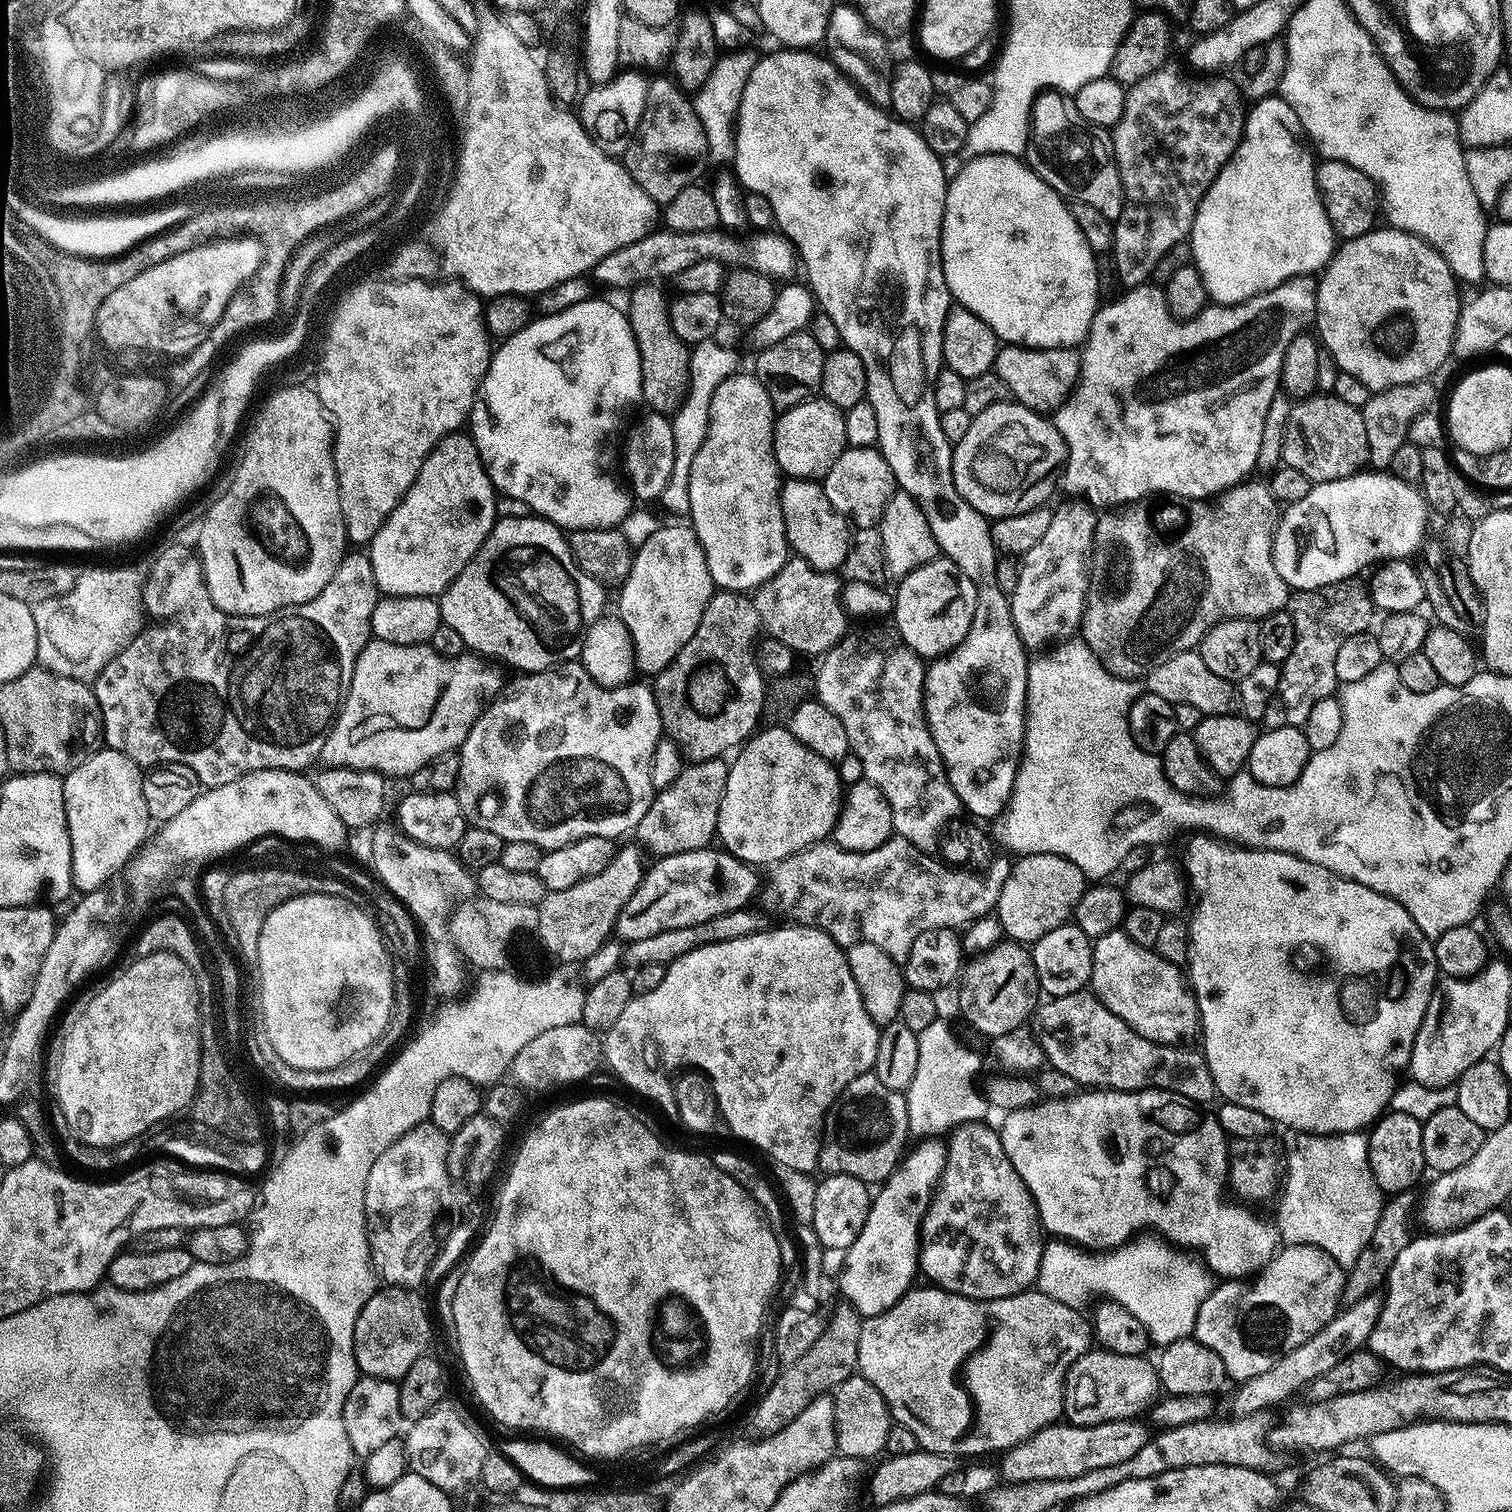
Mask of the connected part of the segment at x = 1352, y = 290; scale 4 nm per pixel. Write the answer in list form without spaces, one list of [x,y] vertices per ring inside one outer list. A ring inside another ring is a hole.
[[[1380,226],[1366,234],[1355,236],[1353,240],[1344,240],[1319,273],[1314,313],[1314,325],[1316,324],[1317,328],[1315,331],[1318,333],[1318,340],[1323,351],[1329,352],[1334,358],[1337,369],[1346,374],[1354,374],[1354,378],[1358,378],[1358,382],[1362,382],[1362,386],[1366,386],[1369,393],[1381,392],[1390,386],[1419,384],[1427,381],[1429,379],[1427,376],[1434,375],[1452,356],[1452,339],[1455,338],[1456,323],[1459,321],[1462,307],[1459,290],[1461,291],[1456,275],[1450,270],[1450,266],[1437,248],[1433,248],[1431,244],[1427,244],[1421,236],[1415,236],[1413,232],[1400,232],[1391,226]]]

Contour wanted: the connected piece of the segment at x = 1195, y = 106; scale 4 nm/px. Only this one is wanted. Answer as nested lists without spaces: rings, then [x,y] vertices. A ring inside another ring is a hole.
[[[1168,71],[1150,74],[1127,89],[1124,113],[1111,129],[1114,158],[1122,178],[1124,209],[1114,221],[1110,257],[1116,263],[1116,276],[1125,289],[1145,283],[1162,254],[1170,246],[1189,239],[1197,204],[1232,157],[1244,130],[1245,113],[1242,108],[1240,112],[1237,85],[1235,88],[1228,80],[1216,80],[1220,78],[1209,79],[1212,80],[1209,84],[1183,84],[1178,73]]]

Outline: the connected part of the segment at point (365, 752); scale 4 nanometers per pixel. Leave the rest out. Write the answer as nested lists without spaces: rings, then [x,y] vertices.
[[[375,638],[369,640],[362,654],[358,654],[350,690],[326,738],[326,746],[322,746],[320,760],[330,768],[370,770],[381,772],[385,778],[412,777],[414,770],[422,770],[430,758],[455,752],[464,743],[466,734],[470,734],[474,722],[484,711],[486,701],[501,691],[500,676],[491,666],[476,654],[446,658],[428,644],[398,646]]]

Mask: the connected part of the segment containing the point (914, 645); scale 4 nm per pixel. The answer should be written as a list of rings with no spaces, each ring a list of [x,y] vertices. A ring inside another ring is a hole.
[[[937,558],[907,573],[894,588],[894,627],[900,637],[922,658],[944,656],[958,647],[974,622],[975,580],[953,560]]]

